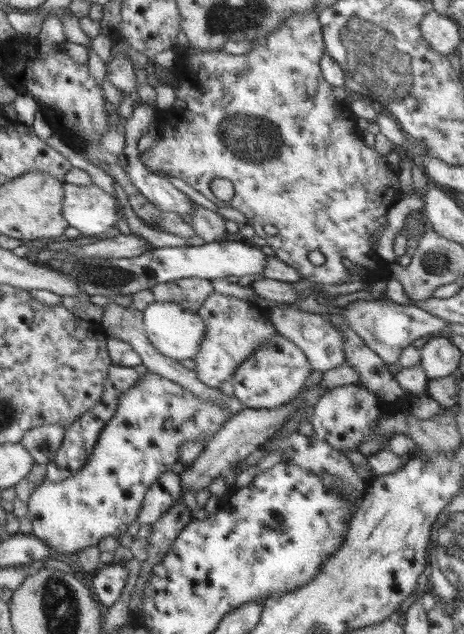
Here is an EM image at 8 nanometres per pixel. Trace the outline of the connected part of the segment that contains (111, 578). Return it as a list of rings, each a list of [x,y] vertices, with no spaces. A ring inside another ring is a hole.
[[[110,563],[94,573],[90,587],[95,598],[103,609],[112,606],[122,594],[122,589],[128,582],[128,569],[125,566]]]

